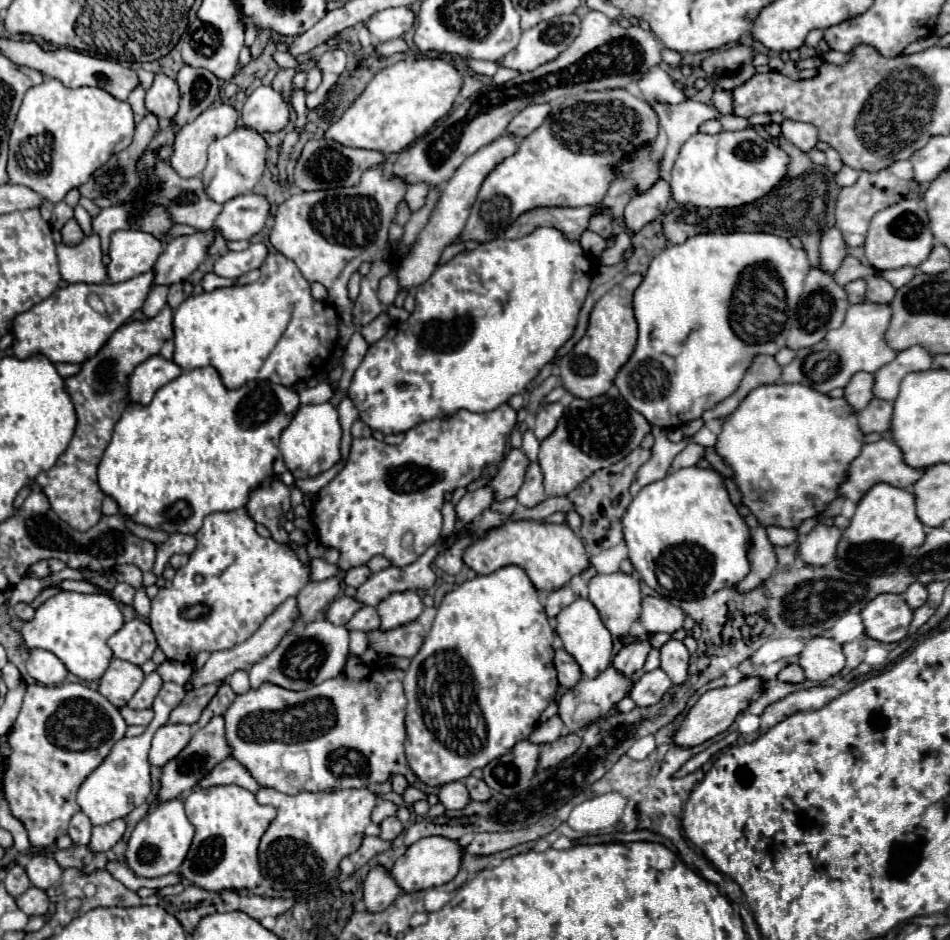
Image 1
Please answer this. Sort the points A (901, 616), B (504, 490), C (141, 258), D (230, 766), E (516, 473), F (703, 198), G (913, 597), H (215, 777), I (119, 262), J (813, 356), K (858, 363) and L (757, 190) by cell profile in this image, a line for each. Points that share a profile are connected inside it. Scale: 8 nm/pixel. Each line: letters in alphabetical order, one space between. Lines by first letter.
A
B E
C I
D H
F L
G
J K

